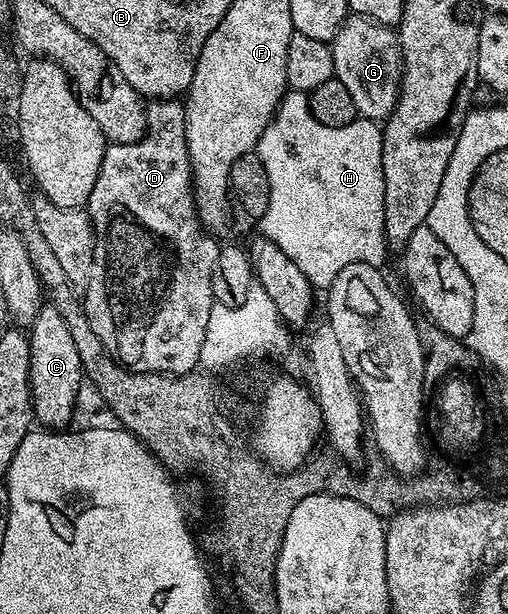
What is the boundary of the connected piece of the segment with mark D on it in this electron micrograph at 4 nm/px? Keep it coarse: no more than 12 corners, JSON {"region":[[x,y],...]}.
{"region":[[185,110],[108,143],[83,309],[132,372],[200,367],[220,241]]}

